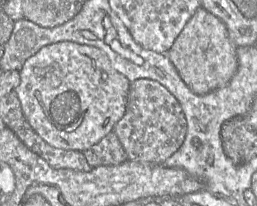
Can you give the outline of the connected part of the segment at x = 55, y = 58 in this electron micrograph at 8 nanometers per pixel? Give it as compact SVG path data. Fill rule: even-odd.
M72 41L42 47L28 58L20 72L17 95L22 111L37 134L53 147L84 152L110 133L126 110L131 82L117 72L104 51Z

